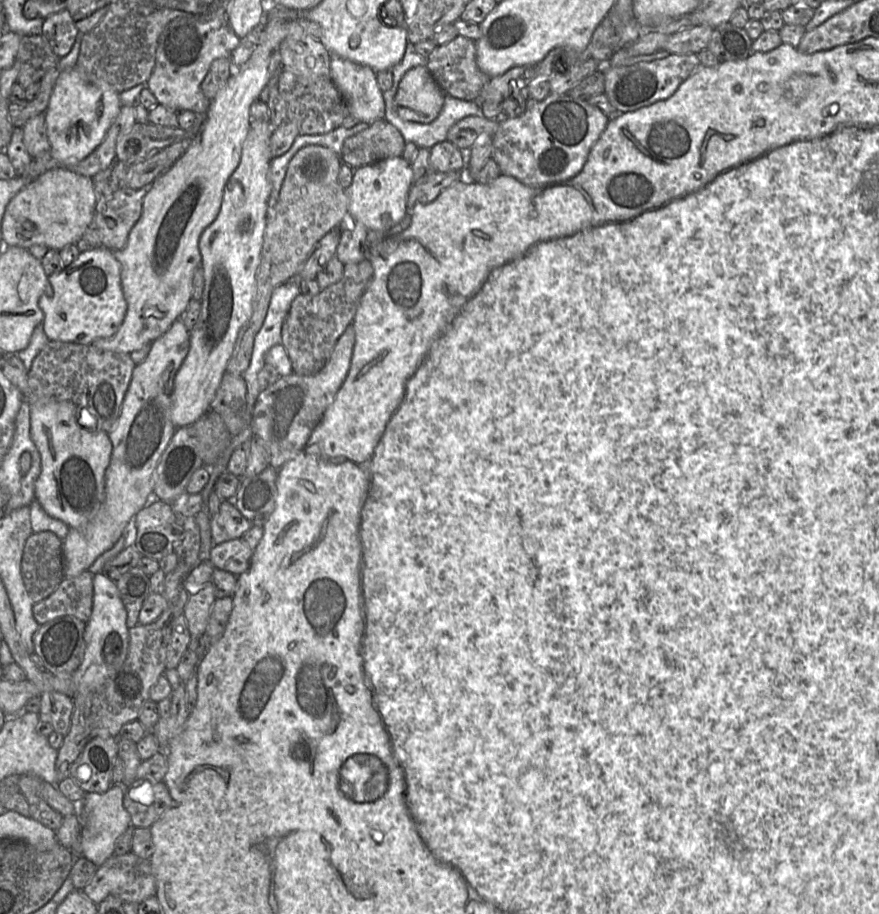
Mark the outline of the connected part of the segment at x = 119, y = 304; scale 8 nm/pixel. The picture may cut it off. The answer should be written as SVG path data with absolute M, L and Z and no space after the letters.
M93 248L81 252L68 266L48 276L53 295L43 294L39 307L43 312L43 330L49 341L91 344L113 335L123 323L127 302L121 286L121 266L113 251Z

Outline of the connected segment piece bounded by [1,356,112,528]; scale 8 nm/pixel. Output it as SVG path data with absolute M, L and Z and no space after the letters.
M10 356L1 370L29 404L30 435L41 457L41 473L35 482L35 499L47 514L63 521L69 528L84 526L105 499L105 471L112 453L108 433L80 426L76 419L77 408L71 402L33 396L29 391L28 371L17 356Z

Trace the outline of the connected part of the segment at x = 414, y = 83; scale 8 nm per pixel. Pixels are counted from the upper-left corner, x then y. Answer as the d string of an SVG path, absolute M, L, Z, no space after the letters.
M426 66L408 70L394 98L398 116L405 121L428 124L441 112L445 93Z

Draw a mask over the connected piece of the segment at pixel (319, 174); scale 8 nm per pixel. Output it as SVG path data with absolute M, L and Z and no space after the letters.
M320 145L304 146L293 156L288 164L279 199L274 210L274 216L267 218L261 261L254 291L253 313L239 335L239 351L242 351L246 356L252 355L255 336L265 320L273 290L289 281L298 272L299 268L312 253L315 245L325 234L343 225L343 221L349 218L349 197L346 189L340 185L338 180L341 164L342 161L337 153Z

